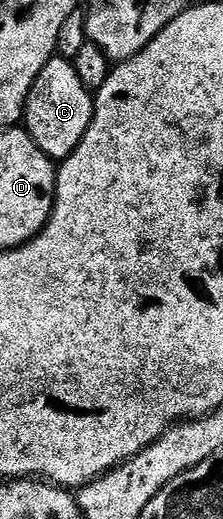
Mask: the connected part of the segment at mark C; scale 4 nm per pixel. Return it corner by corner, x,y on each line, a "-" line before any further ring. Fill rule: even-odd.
55,55
42,68
26,100
24,128
51,161
61,163
80,147
80,139
84,139
84,131
92,123
94,98
92,90
84,87
80,75
76,75
73,60

